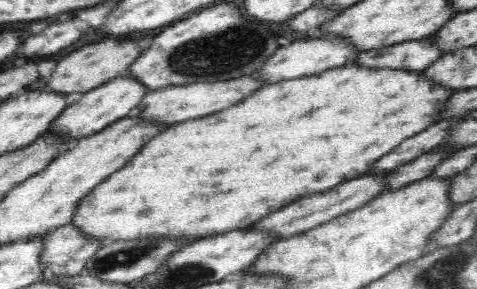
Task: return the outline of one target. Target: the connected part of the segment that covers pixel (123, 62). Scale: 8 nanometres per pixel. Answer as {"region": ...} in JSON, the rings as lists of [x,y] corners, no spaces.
{"region":[[[127,37],[104,38],[100,42],[80,47],[80,50],[75,50],[72,54],[57,57],[47,88],[52,92],[62,93],[71,98],[98,88],[98,86],[119,77],[120,74],[130,71],[130,66],[144,50],[140,47],[140,42],[142,42],[142,38],[138,38],[138,40],[130,40]]]}

